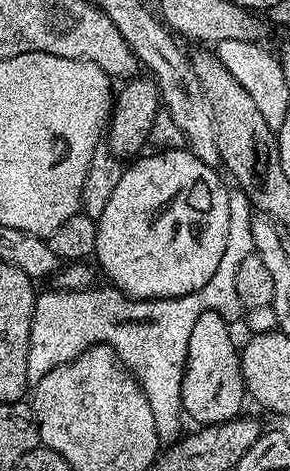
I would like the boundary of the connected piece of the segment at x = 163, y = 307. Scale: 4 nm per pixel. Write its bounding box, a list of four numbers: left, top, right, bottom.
[29,191,254,438]

